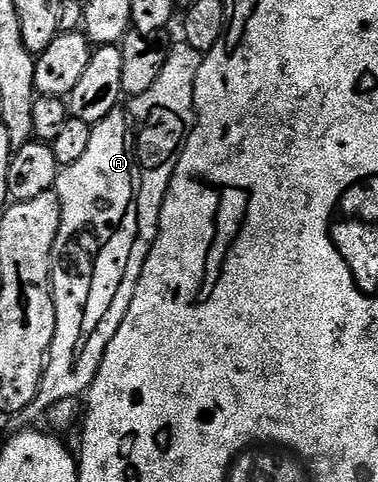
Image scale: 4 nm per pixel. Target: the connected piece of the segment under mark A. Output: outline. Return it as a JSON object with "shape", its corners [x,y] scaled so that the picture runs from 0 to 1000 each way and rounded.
{"shape":[[[471,89],[460,102],[455,95],[431,131],[431,147],[421,147],[421,164],[399,189],[339,203],[243,261],[230,315],[201,338],[175,342],[153,357],[146,398],[161,423],[161,461],[140,506],[135,560],[151,668],[103,811],[61,859],[63,871],[77,871],[77,878],[87,878],[95,865],[116,867],[127,846],[159,830],[233,817],[283,728],[283,712],[294,712],[304,687],[315,687],[315,670],[325,670],[325,654],[336,654],[336,637],[347,637],[378,546],[415,494],[426,423],[458,361],[458,344],[516,251],[511,191],[534,116],[503,93]]]}

